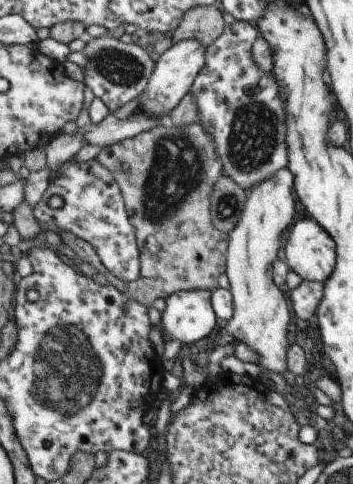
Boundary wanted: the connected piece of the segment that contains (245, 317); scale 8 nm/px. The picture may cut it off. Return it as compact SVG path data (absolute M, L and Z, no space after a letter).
M281 168L271 181L249 191L244 214L231 232L232 242L228 249L227 277L235 309L232 320L225 326L225 335L251 348L259 358L256 364L266 375L276 373L283 377L286 377L286 349L289 349L286 329L290 323L290 311L284 295L276 287L274 270L278 237L288 227L294 211L294 201L290 195L293 176L290 170Z

